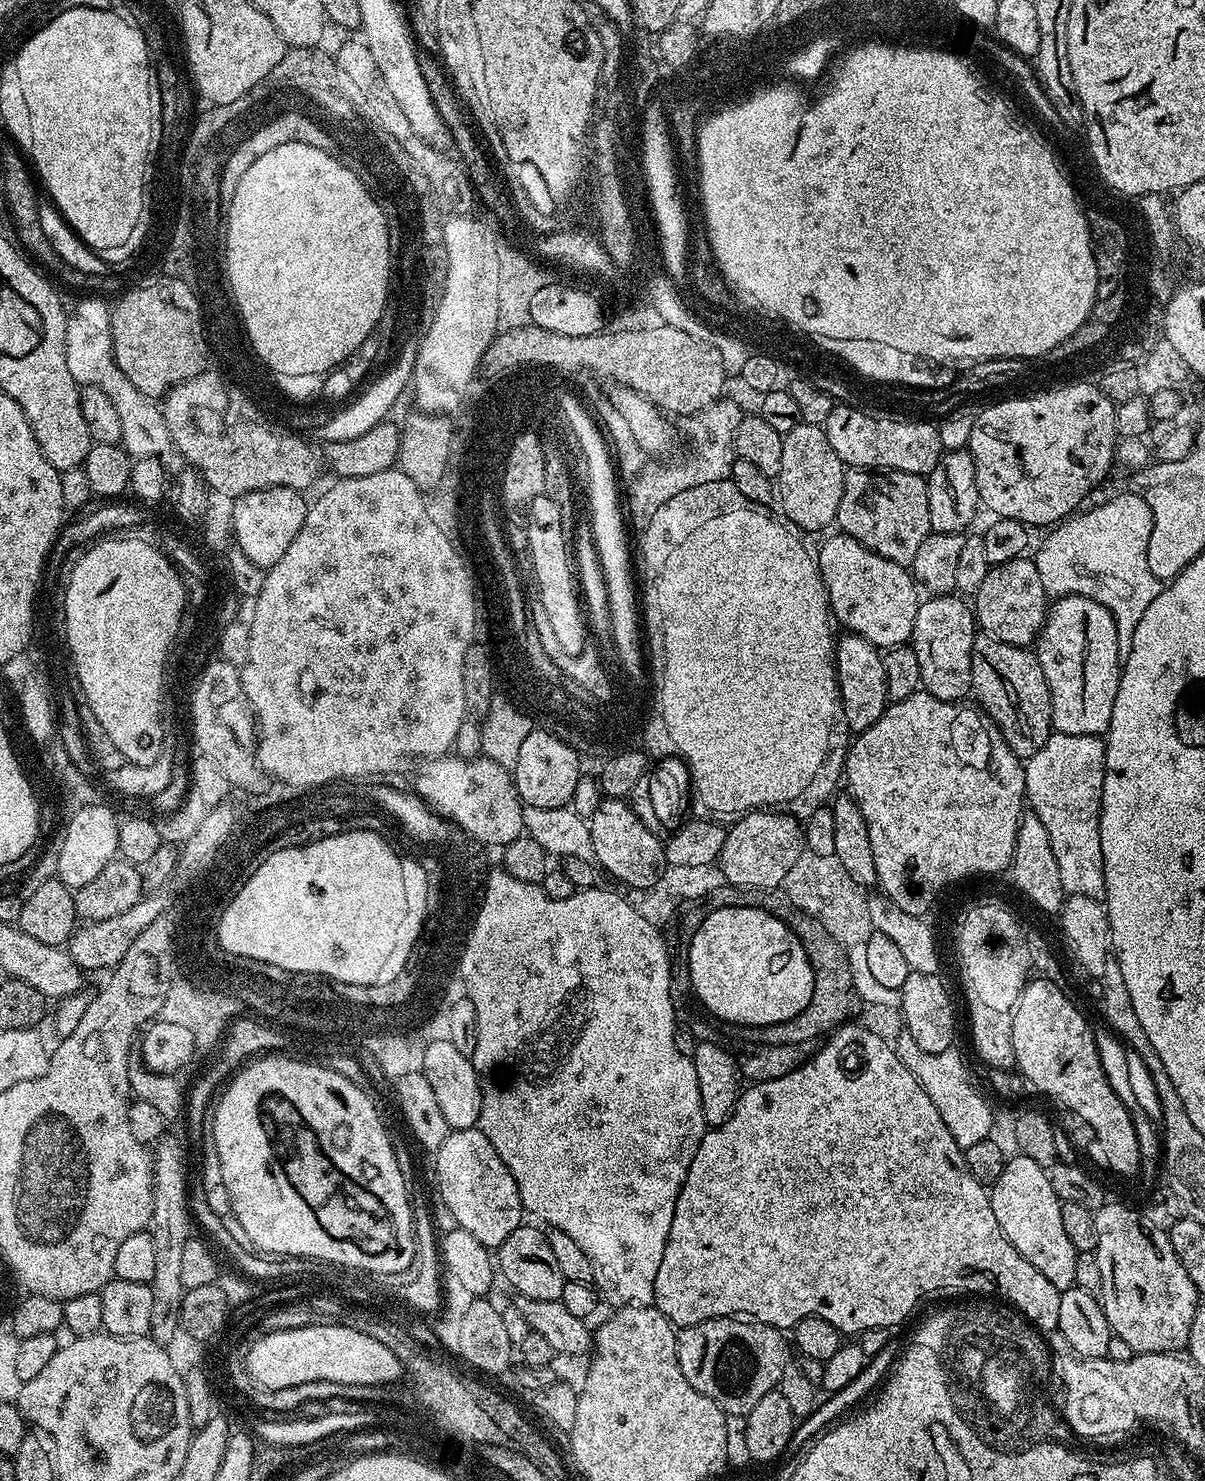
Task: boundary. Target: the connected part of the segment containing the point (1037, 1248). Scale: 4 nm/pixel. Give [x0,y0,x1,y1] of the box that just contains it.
[990,1156,1077,1288]

